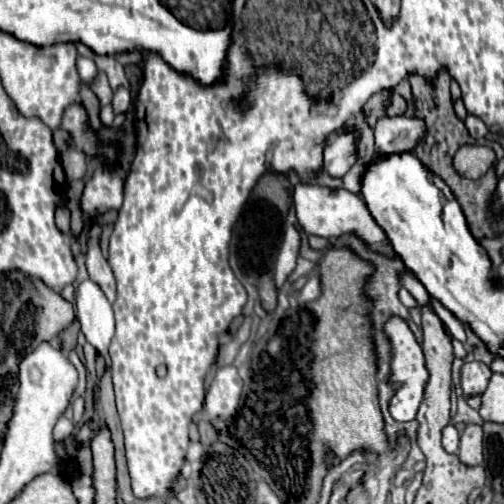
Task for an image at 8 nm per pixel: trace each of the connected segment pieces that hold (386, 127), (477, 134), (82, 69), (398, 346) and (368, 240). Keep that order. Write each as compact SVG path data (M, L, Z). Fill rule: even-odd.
M385 116L375 124L375 154L397 154L411 152L425 134L425 124L417 118Z
M467 116L465 126L467 126L469 134L471 134L475 140L481 140L481 138L487 134L487 126L485 126L479 118L475 118L475 116Z
M83 56L77 58L77 70L79 70L79 76L81 76L81 80L85 84L89 84L95 78L95 74L97 74L95 62L91 58L83 58Z
M391 316L385 326L383 326L385 334L389 336L389 342L391 342L391 352L393 352L393 358L391 358L391 374L389 374L389 384L395 384L395 392L393 392L393 398L389 400L389 414L393 416L393 420L397 422L411 422L419 410L419 404L423 400L423 392L425 392L425 384L429 380L429 372L427 372L427 366L425 366L425 356L423 356L423 350L419 346L419 342L415 340L409 324L399 318L399 316Z
M297 184L295 186L295 194L293 194L293 202L295 202L295 210L297 210L297 218L301 228L307 234L315 234L315 236L323 236L323 238L331 238L331 236L343 236L343 234L355 234L359 236L365 246L373 252L379 252L387 258L399 258L389 242L389 238L385 236L385 232L375 224L375 220L371 218L367 206L361 202L361 198L357 194L347 192L345 188L325 188L325 186L311 186L311 184Z

